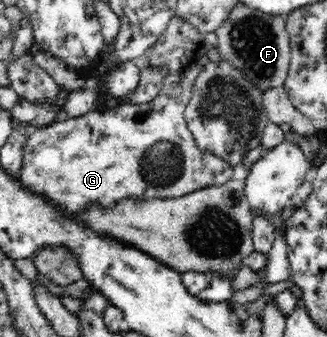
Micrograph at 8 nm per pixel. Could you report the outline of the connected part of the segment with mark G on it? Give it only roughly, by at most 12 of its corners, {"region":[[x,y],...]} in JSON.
{"region":[[173,17],[157,99],[31,130],[22,189],[67,212],[231,179],[184,118],[209,63]]}

